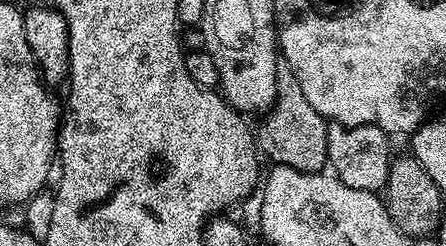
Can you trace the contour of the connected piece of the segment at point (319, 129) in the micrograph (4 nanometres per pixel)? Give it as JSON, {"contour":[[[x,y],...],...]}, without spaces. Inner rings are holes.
{"contour":[[[287,93],[283,101],[275,104],[257,125],[257,149],[268,162],[293,167],[302,173],[320,172],[328,164],[327,126],[328,122],[299,93]],[[267,156],[267,157],[266,157]]]}

